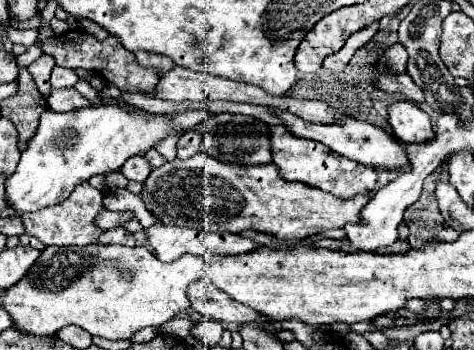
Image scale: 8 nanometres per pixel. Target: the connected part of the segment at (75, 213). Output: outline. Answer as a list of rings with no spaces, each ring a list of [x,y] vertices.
[[[80,182],[74,192],[64,200],[54,206],[42,208],[38,212],[26,212],[22,214],[24,230],[26,234],[38,238],[44,246],[88,246],[88,244],[98,244],[98,238],[102,236],[102,228],[96,224],[96,216],[104,212],[104,192],[90,186],[90,182]]]

